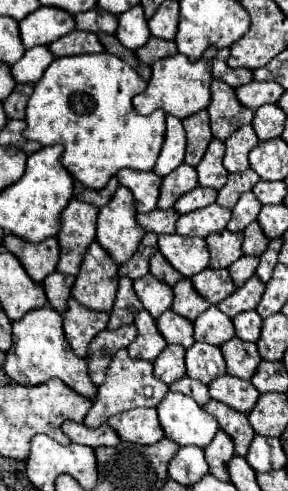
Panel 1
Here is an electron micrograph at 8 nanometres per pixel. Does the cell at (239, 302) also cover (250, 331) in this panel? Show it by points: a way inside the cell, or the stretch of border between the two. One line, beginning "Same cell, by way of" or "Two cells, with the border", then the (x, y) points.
Two cells, with the border (233, 319), (238, 314), (247, 312), (248, 310), (256, 309)

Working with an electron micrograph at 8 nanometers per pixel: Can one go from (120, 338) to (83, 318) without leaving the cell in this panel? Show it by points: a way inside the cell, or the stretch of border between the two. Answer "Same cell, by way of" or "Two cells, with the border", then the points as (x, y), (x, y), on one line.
Two cells, with the border (86, 357), (90, 342), (92, 342), (92, 340), (100, 332), (102, 332), (102, 330), (107, 329)

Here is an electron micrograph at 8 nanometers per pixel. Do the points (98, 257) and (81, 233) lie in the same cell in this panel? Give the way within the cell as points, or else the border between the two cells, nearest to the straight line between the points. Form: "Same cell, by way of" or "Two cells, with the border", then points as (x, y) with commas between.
Two cells, with the border (76, 276), (80, 273), (80, 268), (82, 262), (84, 261), (84, 256), (86, 255), (86, 252), (88, 251), (90, 244), (93, 241), (95, 241)

